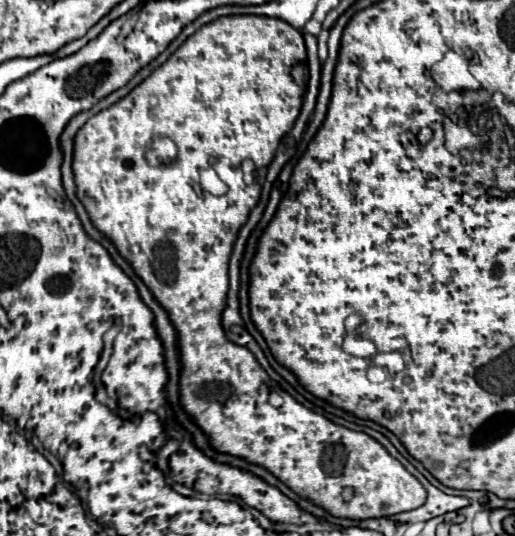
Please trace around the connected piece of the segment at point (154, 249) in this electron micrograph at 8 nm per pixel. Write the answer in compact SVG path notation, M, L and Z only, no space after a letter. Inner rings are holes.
M226 16L204 24L204 28L196 30L156 72L152 72L152 76L148 76L148 80L144 80L144 84L136 86L114 106L92 116L80 128L80 136L76 136L76 164L72 164L72 168L76 168L78 198L84 208L88 208L92 224L116 244L118 252L132 264L172 318L178 330L180 360L184 360L180 372L182 406L208 434L212 448L264 466L298 496L312 500L332 516L354 520L392 516L422 506L426 502L424 486L372 436L330 422L326 416L296 402L290 394L284 396L282 406L270 406L268 374L258 364L256 356L246 346L240 348L230 342L222 328L232 246L262 192L260 184L244 184L240 164L250 158L258 168L268 168L282 136L292 130L304 96L304 90L292 80L292 66L300 62L306 62L302 32L280 18ZM232 112L238 112L240 118L234 124ZM156 134L166 134L176 142L178 160L148 170L144 146ZM196 150L204 150L218 160L214 168L220 180L228 184L224 196L212 196L200 188Z

